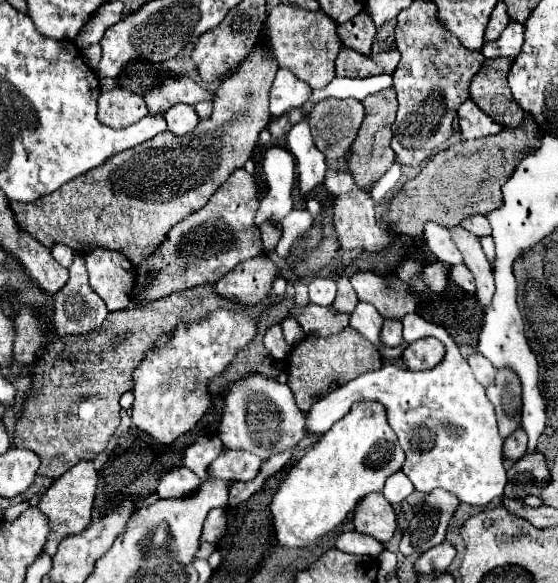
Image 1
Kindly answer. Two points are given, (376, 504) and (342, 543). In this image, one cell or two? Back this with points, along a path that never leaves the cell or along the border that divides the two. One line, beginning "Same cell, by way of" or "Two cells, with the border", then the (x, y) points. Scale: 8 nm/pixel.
Two cells, with the border (352, 528), (355, 531), (358, 531), (359, 533), (364, 533), (373, 536), (375, 537), (375, 539), (378, 539), (378, 542), (383, 542), (386, 544)

